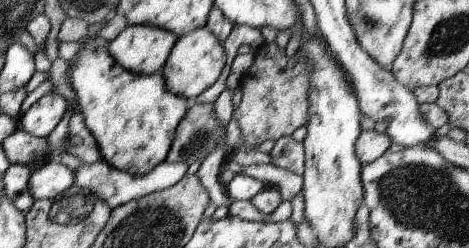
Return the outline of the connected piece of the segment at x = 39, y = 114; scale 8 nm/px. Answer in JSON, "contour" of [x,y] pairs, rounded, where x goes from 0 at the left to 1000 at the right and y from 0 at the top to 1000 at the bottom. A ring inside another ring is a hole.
{"contour":[[[104,367],[83,407],[75,407],[45,480],[36,480],[36,504],[49,536],[62,536],[66,552],[100,560],[104,536],[122,512],[122,496],[139,464],[139,399],[134,383],[117,383]]]}

